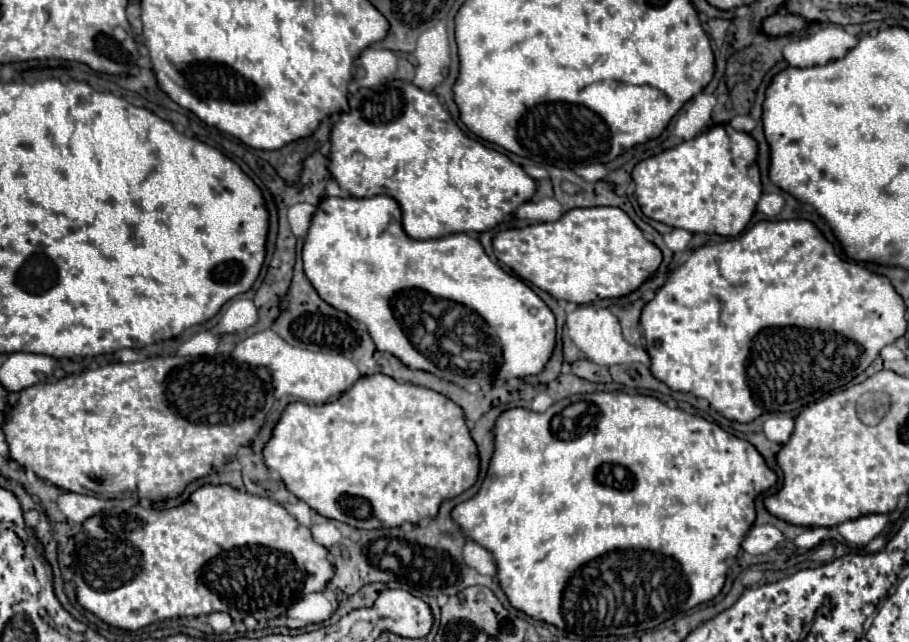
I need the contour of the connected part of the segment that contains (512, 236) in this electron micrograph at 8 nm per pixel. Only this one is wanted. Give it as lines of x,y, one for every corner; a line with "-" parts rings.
618,207
572,209
556,223
538,223
524,229
500,231
494,237
494,253
520,279
540,287
554,299
564,299
578,305
586,305
596,299
624,297
636,291
646,279
654,277
662,263
662,251
652,241
648,241
636,223

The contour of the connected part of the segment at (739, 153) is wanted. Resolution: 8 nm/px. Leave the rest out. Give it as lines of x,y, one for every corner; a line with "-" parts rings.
728,123
716,125
674,149
640,161
632,177
640,209
646,217
690,233
740,235
750,223
762,195
758,143

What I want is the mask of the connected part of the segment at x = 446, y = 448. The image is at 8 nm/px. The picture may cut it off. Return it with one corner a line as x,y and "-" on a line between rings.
372,375
372,377
362,377
356,381
354,387
350,387
338,401
326,403
326,405
306,405
306,403
290,403
278,425
274,427
274,435
268,441
268,445
264,447
264,461
268,465
268,469
278,471
282,481
286,483
286,487
302,501
306,501
314,511
318,511
320,515
328,517
328,519
336,519
342,523
348,523
356,529
382,529
382,527
398,527
402,523
412,523
416,525
422,519
430,519
436,517
442,503
448,499
458,497
460,493
464,493
466,489
470,489
476,481
478,481
478,473
480,473
480,455
478,455
478,447
470,435
470,429
466,427
466,419
464,419
464,411
452,403
448,397
426,389
426,387
418,387
412,383
398,383
392,377
386,375

